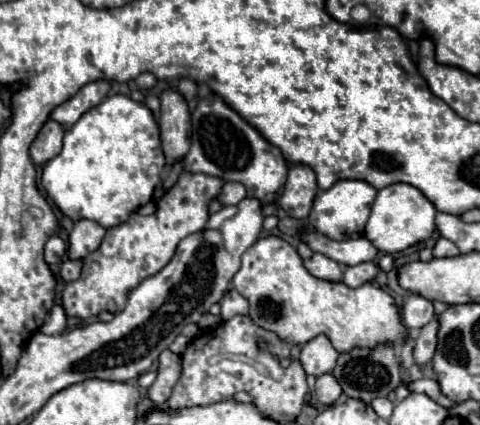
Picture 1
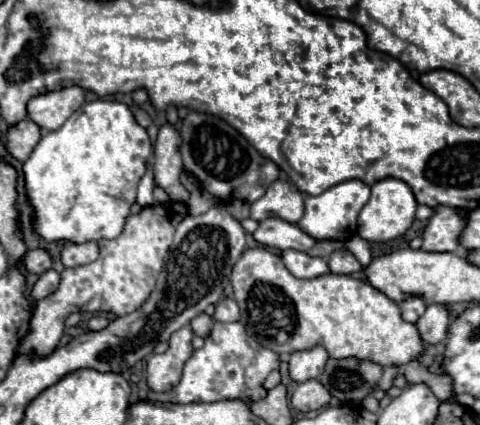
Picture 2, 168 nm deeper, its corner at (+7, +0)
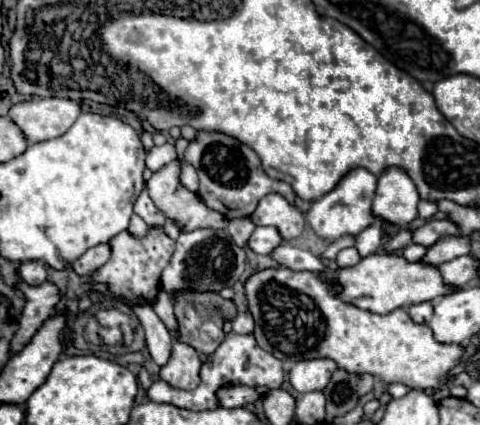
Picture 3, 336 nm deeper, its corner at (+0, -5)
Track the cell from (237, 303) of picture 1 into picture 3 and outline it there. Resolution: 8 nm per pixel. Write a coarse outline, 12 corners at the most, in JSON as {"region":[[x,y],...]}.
{"region":[[239,314],[233,320],[233,332],[251,334],[253,316]]}

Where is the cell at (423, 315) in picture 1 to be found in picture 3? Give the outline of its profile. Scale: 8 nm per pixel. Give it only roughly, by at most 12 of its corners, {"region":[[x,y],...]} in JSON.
{"region":[[419,302],[407,308],[417,324],[429,324],[433,316],[431,302]]}

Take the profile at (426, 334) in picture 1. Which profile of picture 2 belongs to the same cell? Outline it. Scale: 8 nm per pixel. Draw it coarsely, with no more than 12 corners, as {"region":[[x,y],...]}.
{"region":[[428,305],[416,323],[428,345],[442,343],[448,335],[444,305]]}

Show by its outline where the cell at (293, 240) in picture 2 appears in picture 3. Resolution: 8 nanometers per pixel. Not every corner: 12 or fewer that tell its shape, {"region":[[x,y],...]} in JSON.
{"region":[[257,226],[247,246],[257,254],[271,254],[283,242],[279,232]]}

